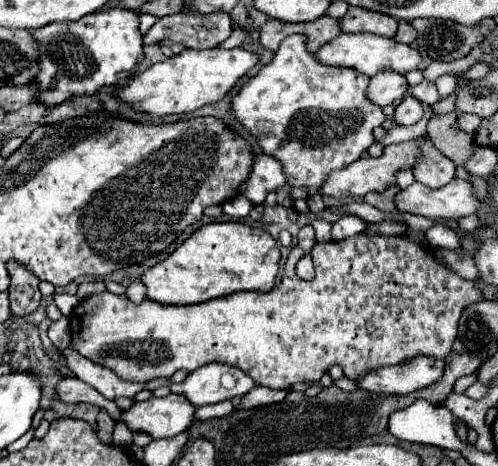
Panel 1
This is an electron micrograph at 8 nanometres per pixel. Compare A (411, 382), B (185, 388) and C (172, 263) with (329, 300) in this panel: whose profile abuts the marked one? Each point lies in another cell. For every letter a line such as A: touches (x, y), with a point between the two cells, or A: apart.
A: touches (400, 363)
B: touches (228, 365)
C: touches (211, 299)

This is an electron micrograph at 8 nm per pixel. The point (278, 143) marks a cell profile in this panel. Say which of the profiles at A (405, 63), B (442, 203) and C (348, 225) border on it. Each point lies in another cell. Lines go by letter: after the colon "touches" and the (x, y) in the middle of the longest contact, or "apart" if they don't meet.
A: touches (339, 66)
B: apart
C: apart

